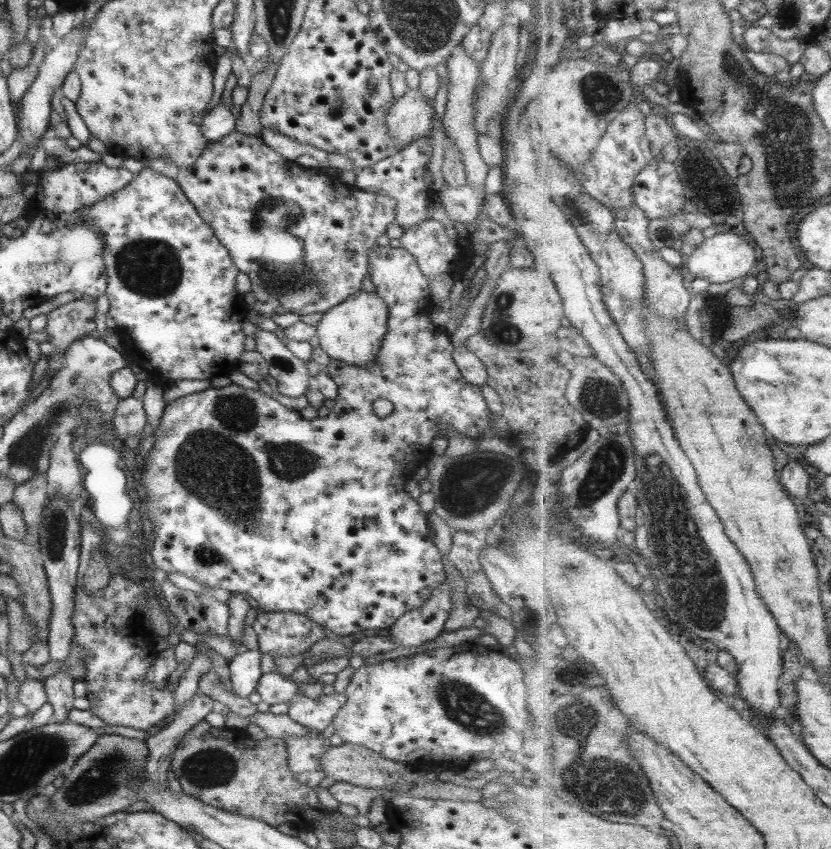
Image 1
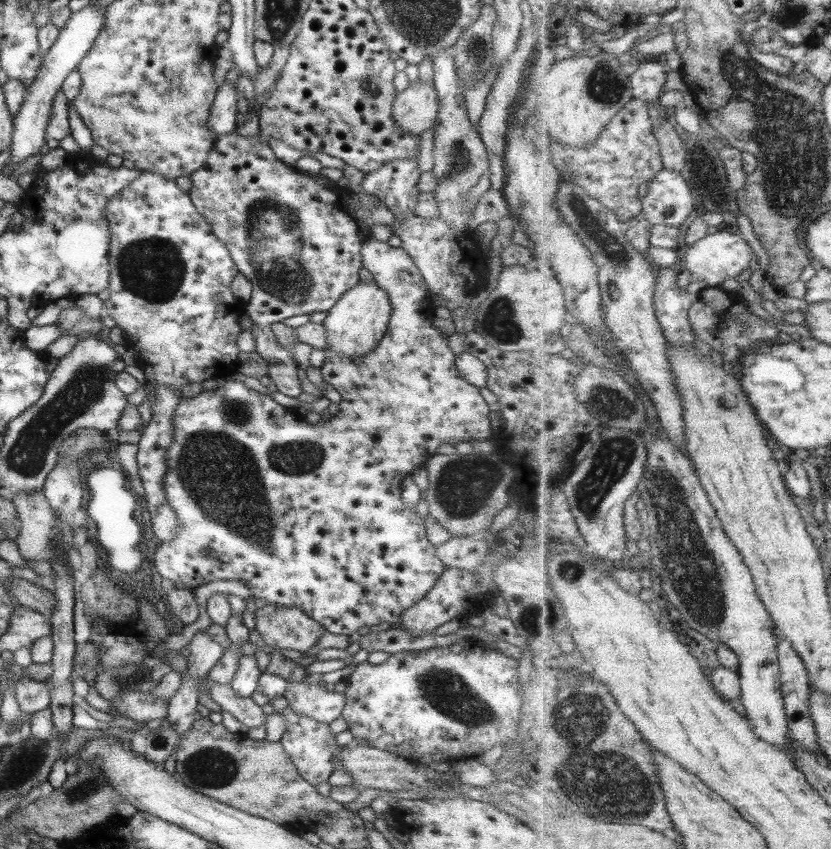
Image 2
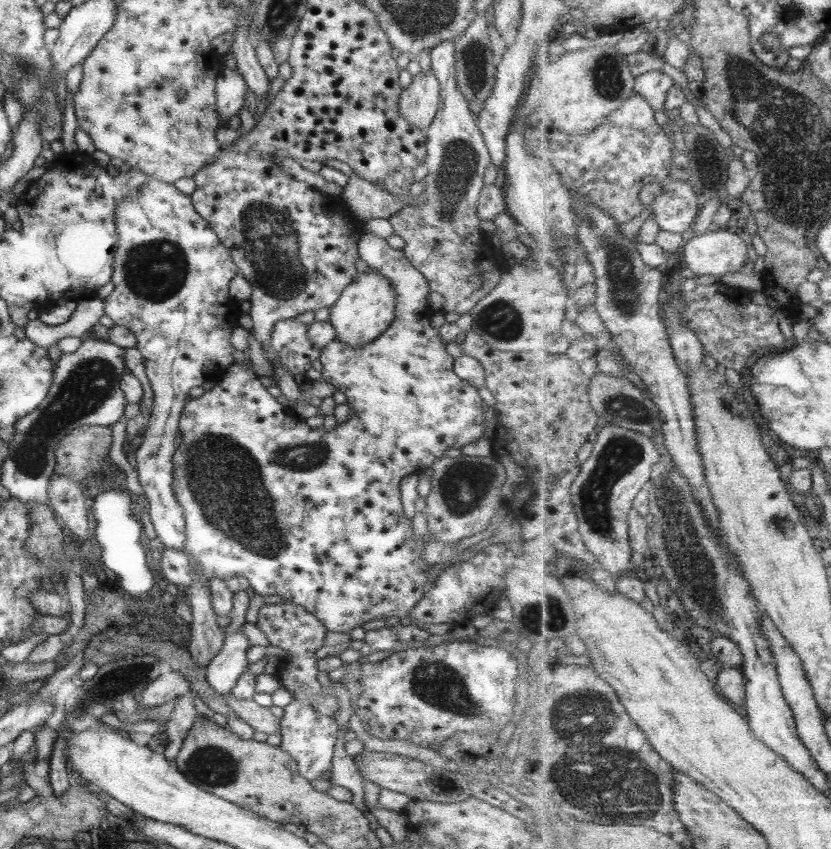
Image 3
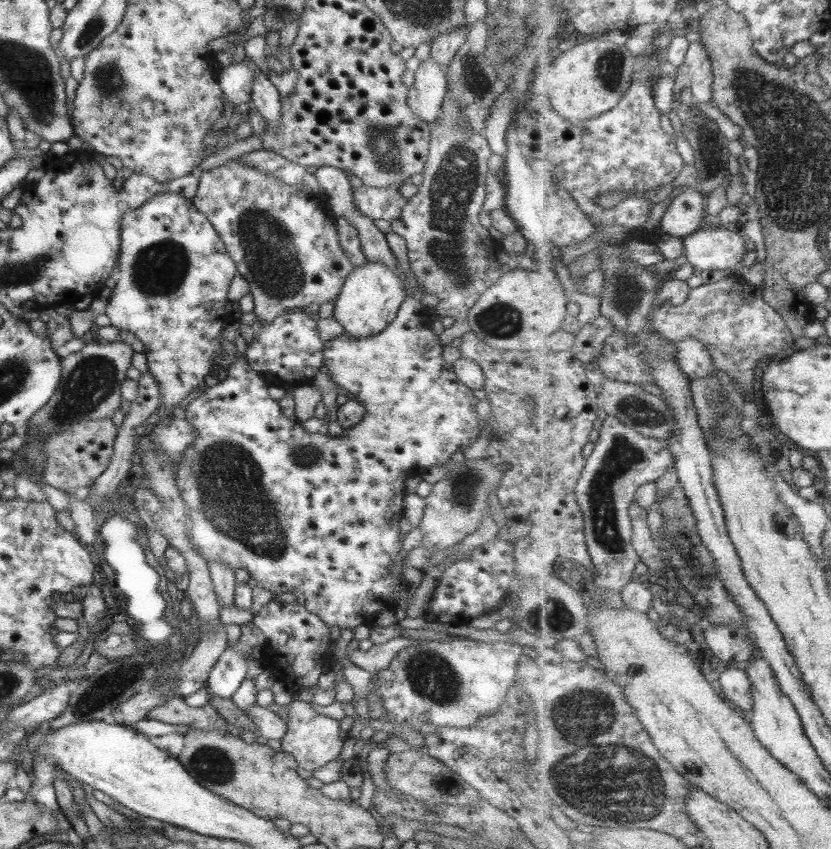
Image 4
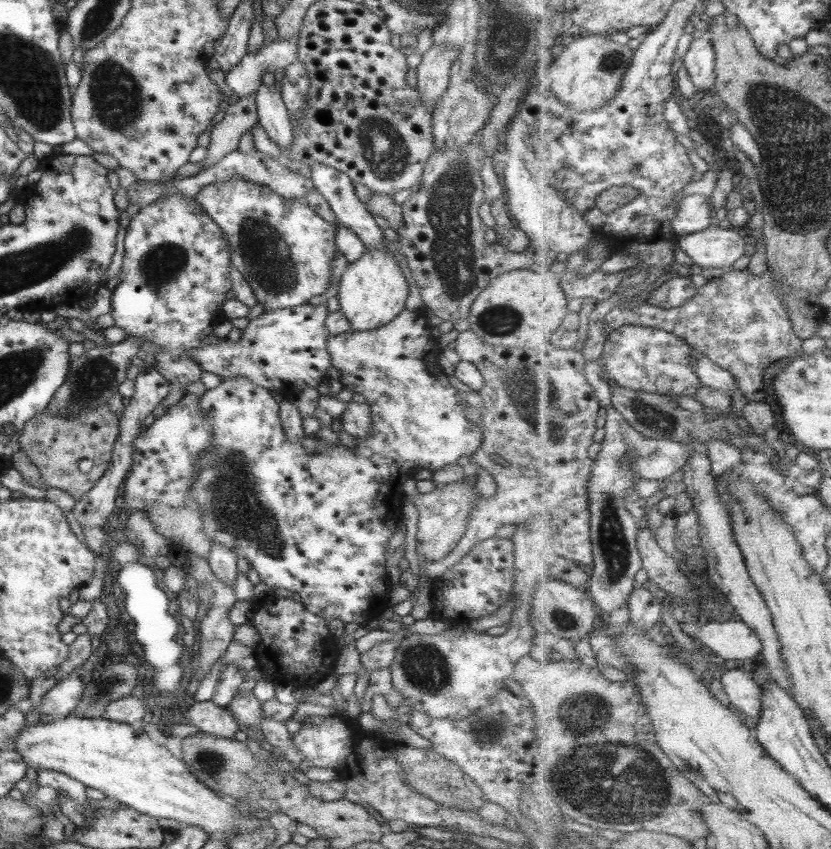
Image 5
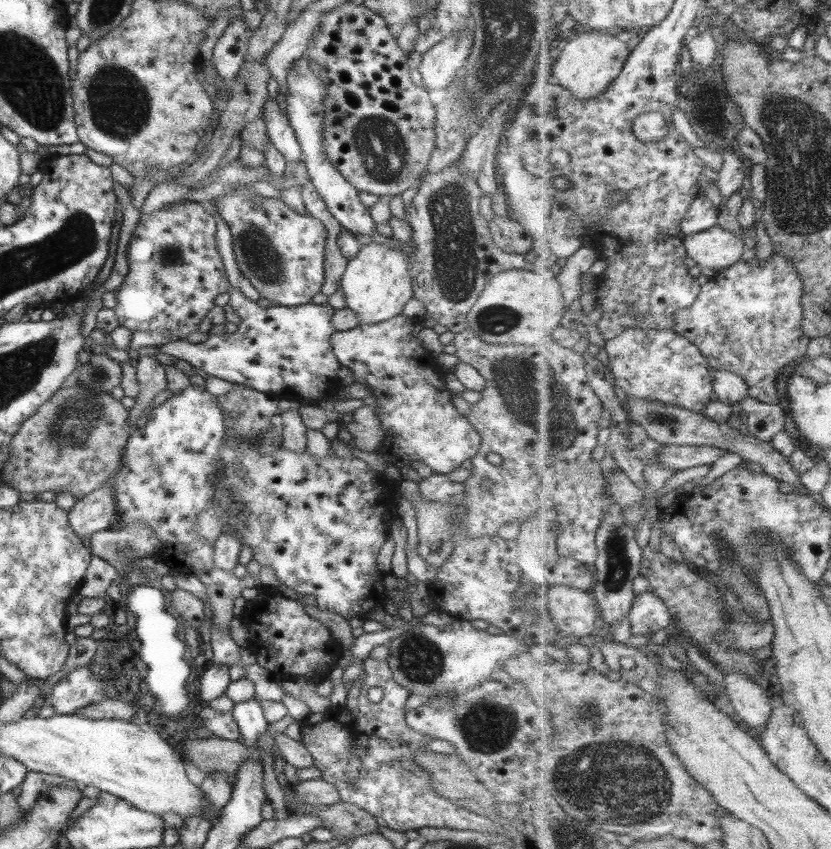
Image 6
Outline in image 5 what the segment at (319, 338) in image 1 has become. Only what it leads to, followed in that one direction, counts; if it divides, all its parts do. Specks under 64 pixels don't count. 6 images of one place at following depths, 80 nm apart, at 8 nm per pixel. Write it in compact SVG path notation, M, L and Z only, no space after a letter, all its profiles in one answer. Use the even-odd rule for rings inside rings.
M374 249L366 251L355 263L348 264L345 272L341 273L335 297L350 331L369 331L387 325L400 314L407 292L405 277L393 254Z

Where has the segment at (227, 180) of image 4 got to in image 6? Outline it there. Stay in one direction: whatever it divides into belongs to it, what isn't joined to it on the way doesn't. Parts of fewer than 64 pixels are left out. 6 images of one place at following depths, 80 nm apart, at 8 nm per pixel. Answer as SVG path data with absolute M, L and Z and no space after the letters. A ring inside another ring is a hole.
M237 185L229 194L212 201L213 209L229 227L236 267L259 293L275 305L307 304L324 281L323 251L326 229L309 214L297 214L277 198L263 198Z

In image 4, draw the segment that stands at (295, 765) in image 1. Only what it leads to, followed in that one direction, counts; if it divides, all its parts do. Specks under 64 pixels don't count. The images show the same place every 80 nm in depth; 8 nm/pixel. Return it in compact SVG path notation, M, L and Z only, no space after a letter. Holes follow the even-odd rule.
M292 700L289 710L286 712L285 736L281 738L280 750L290 754L296 762L296 773L302 778L311 777L313 770L321 768L325 763L336 758L341 750L343 742L339 738L339 724L331 717L318 715L311 708L309 702L297 702Z

